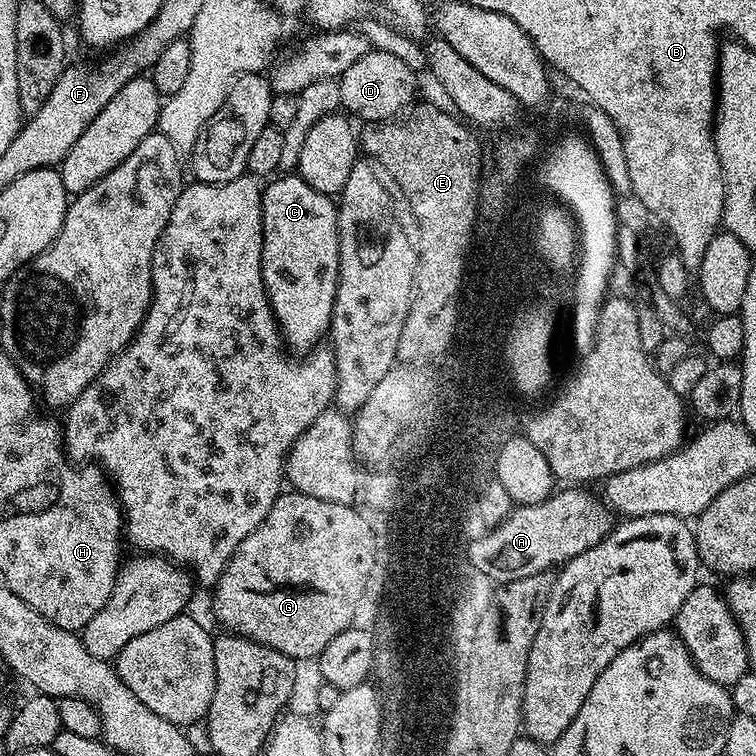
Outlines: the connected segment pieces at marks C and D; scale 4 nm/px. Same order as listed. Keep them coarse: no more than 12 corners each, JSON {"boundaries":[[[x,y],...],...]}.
{"boundaries":[[[269,179],[262,282],[285,345],[329,335],[340,231],[333,197]],[[369,50],[338,79],[340,108],[364,122],[399,117],[417,73]]]}

